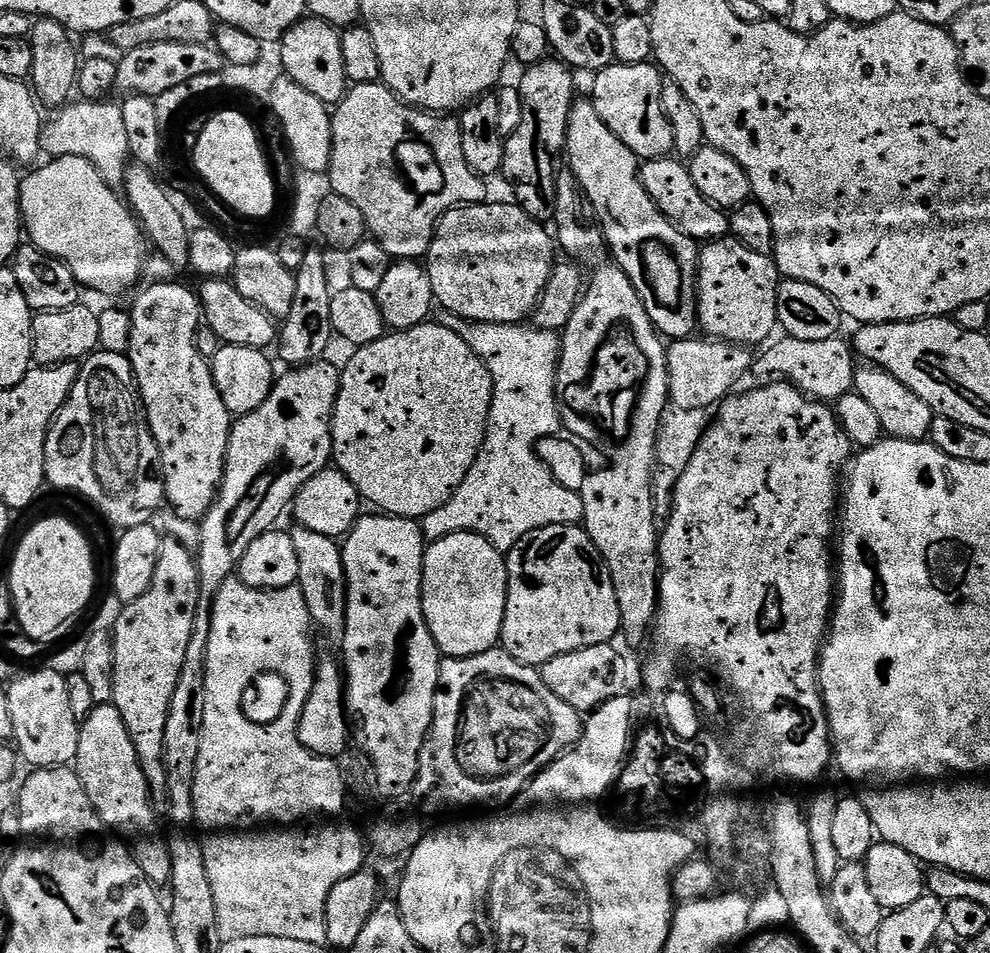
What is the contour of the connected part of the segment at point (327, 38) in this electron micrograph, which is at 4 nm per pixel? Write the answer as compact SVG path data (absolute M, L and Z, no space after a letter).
M305 18L298 21L289 32L280 37L280 64L284 67L283 75L298 82L302 90L314 94L323 104L335 106L348 94L350 87L346 65L342 59L340 32L324 20Z

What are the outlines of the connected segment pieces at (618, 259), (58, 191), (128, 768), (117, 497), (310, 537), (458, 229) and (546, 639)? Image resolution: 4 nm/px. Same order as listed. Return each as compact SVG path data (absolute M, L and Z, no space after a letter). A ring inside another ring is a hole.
M580 98L573 103L570 122L568 123L568 143L566 145L567 167L576 176L582 186L586 198L594 206L600 224L604 227L604 238L608 245L611 259L630 278L634 290L638 290L638 298L642 298L642 306L646 306L646 314L650 314L650 322L656 327L661 337L669 341L687 340L698 328L698 244L686 234L679 232L654 206L650 194L640 181L641 165L634 155L598 118L598 110L594 110L591 99Z
M58 156L44 163L36 168L41 167L37 172L25 175L20 182L20 215L27 239L47 256L61 260L85 289L93 288L104 296L116 296L134 287L144 268L146 237L128 204L116 197L117 189L108 184L86 158Z
M97 704L81 723L74 771L94 810L113 833L125 837L148 836L155 830L154 793L148 787L130 730L126 730L126 722L122 722L122 714L118 714L113 704Z
M97 350L87 357L80 364L80 373L72 387L72 393L64 403L64 408L57 414L56 420L52 423L52 429L48 431L48 441L46 442L46 462L44 463L44 475L47 483L56 488L61 488L64 492L77 492L80 496L85 496L90 503L96 504L96 508L116 527L116 530L142 526L143 524L153 523L154 517L161 508L165 507L166 497L164 494L164 477L160 471L160 455L158 446L154 442L154 434L148 428L148 421L144 419L140 393L136 391L136 375L132 369L125 353L110 353Z
M293 527L290 535L294 550L298 553L298 578L296 584L306 598L313 625L328 636L343 637L348 609L348 579L344 573L344 553L341 545L326 534L314 534L314 530Z
M492 203L452 208L436 225L436 236L426 257L432 295L435 303L445 308L445 313L461 316L474 324L523 325L533 315L551 277L555 256L558 256L554 236L549 229L548 232L544 229L547 227L541 221L526 214L519 204Z
M559 524L546 526L542 530L534 530L530 535L523 536L514 547L507 549L508 561L508 597L506 598L506 614L502 622L500 644L503 651L508 652L514 659L523 664L539 666L550 662L550 658L558 658L558 654L570 654L574 650L582 650L599 644L611 644L621 635L618 600L615 597L614 582L611 581L611 572L593 542L580 524Z

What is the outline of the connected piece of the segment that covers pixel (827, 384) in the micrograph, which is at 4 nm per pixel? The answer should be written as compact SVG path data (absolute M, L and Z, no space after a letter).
M789 336L783 339L761 357L757 357L753 365L755 375L762 374L766 380L777 378L791 383L804 395L821 402L835 402L853 391L856 381L856 356L851 345L843 341L843 337L827 339L826 342L804 342Z

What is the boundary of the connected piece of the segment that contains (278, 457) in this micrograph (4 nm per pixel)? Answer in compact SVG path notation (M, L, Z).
M317 362L293 367L284 377L277 379L272 386L270 398L262 402L258 410L239 417L233 423L228 439L228 449L224 459L224 482L220 485L220 495L212 508L199 521L200 547L198 567L203 591L215 594L220 585L239 569L242 554L250 547L254 538L273 531L284 511L293 507L295 498L306 482L314 474L324 471L332 460L332 415L336 409L336 399L340 393L341 369L332 364Z

